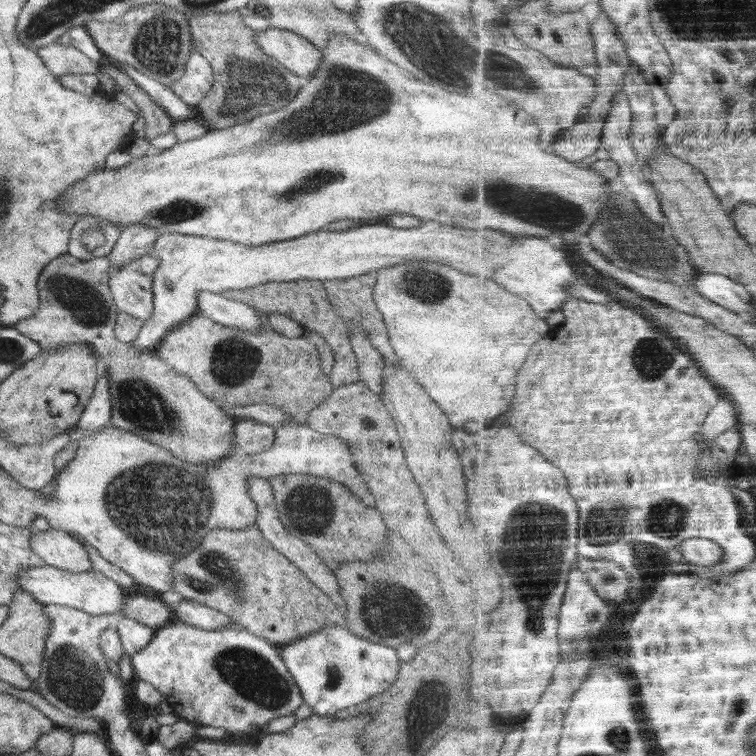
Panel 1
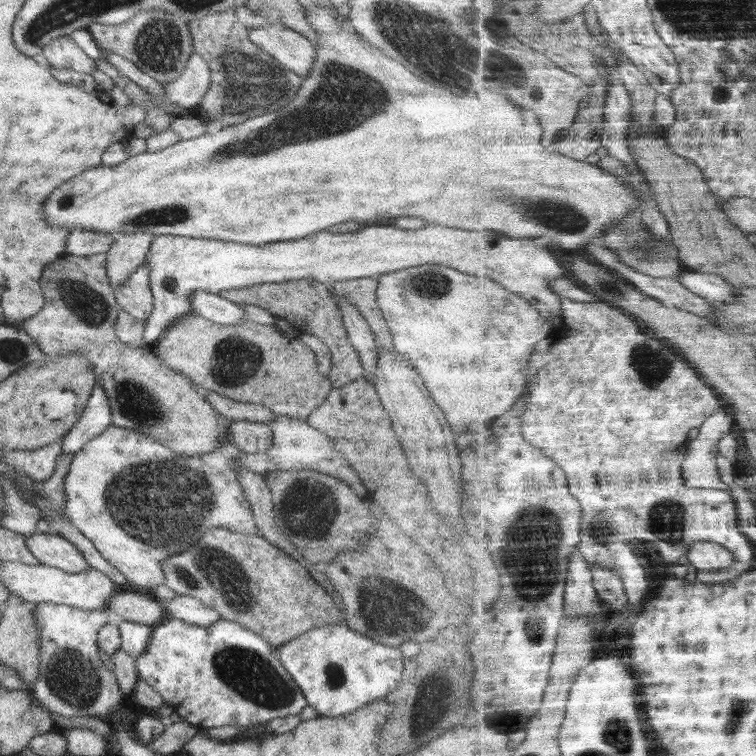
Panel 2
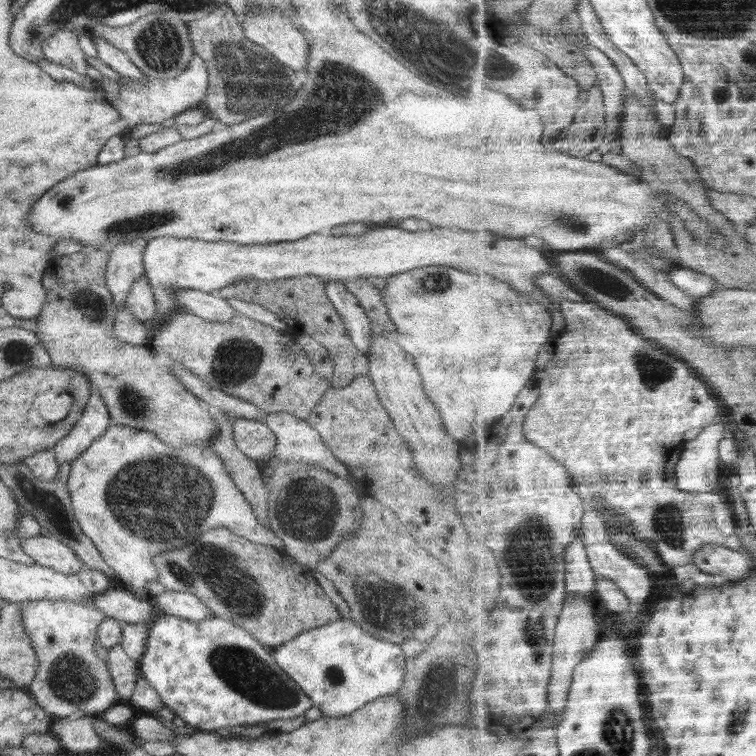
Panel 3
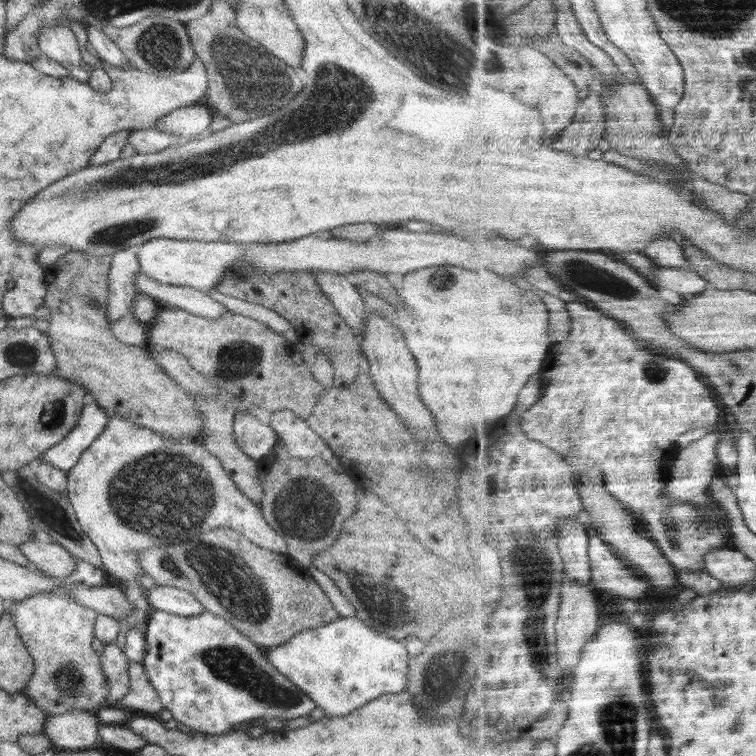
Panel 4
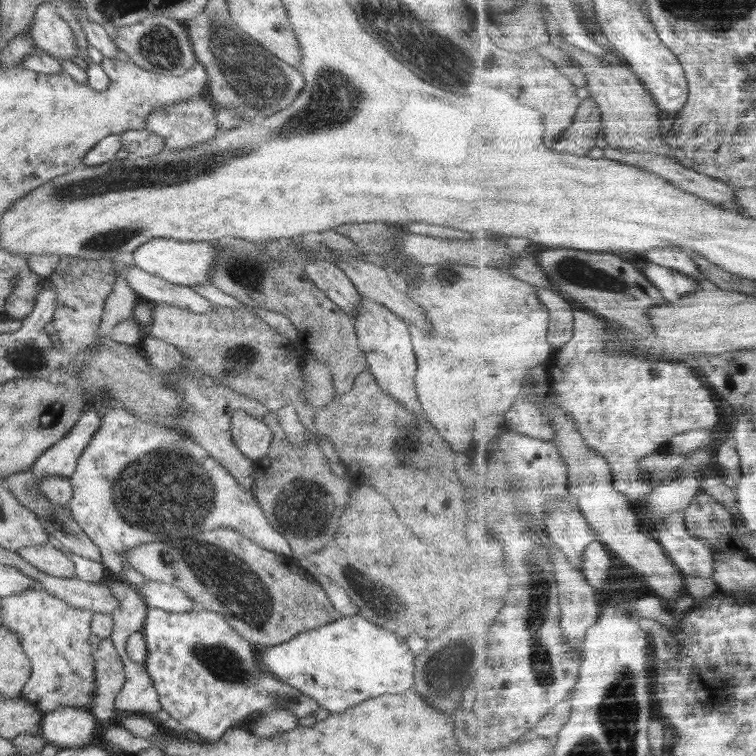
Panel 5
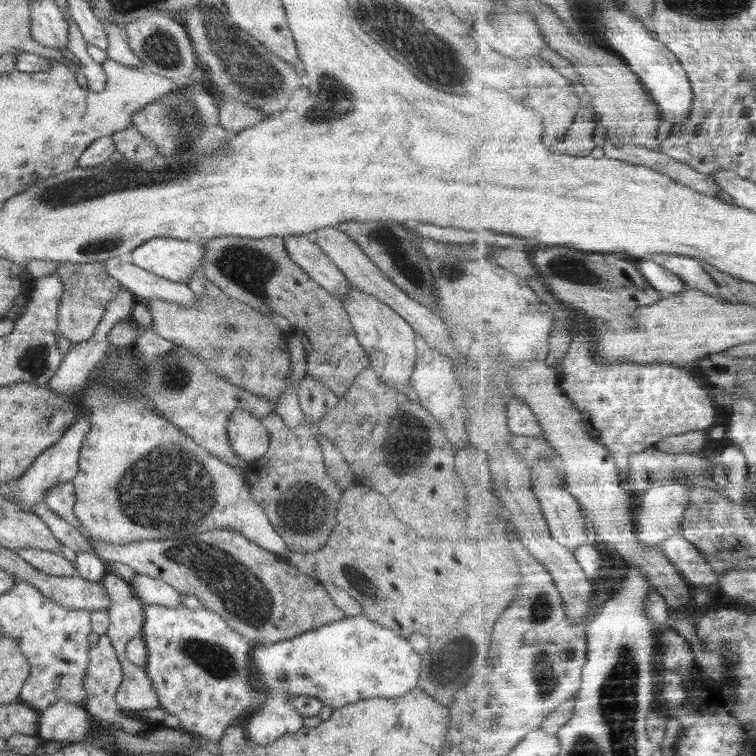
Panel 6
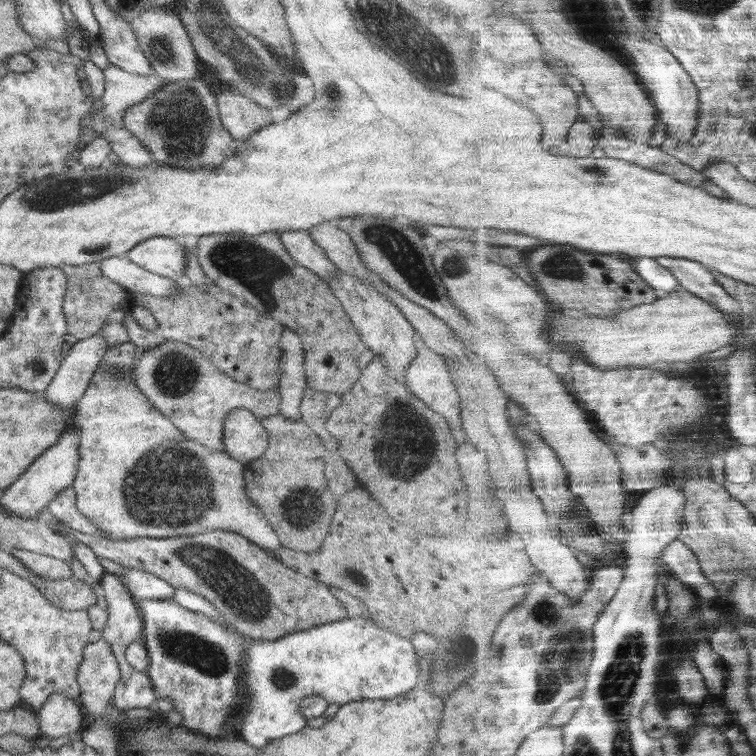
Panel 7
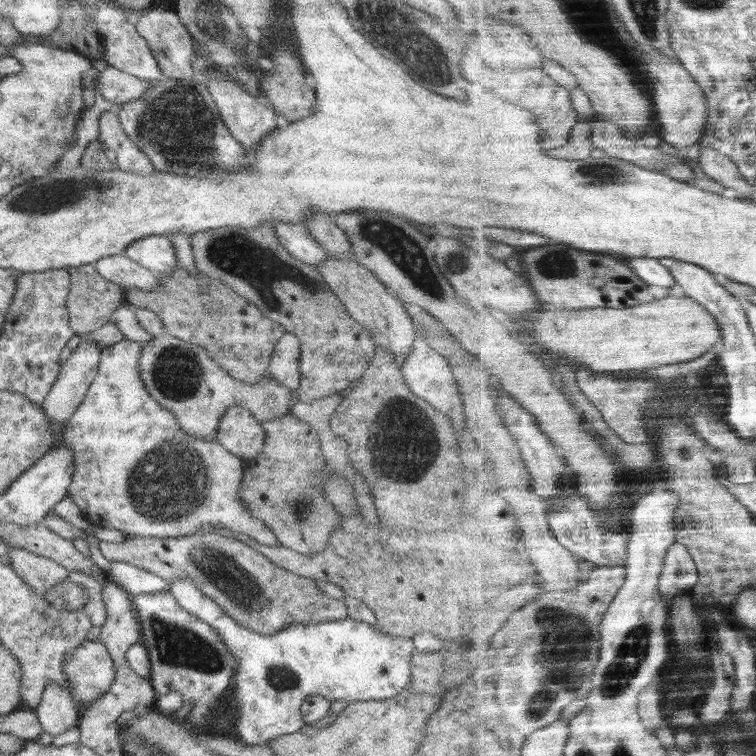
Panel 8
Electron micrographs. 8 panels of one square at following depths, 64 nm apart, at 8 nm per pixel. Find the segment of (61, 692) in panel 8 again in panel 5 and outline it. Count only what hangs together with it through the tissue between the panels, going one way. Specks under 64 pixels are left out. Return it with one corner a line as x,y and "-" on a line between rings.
61,707
43,714
40,735
61,749
86,746
94,740
96,722
89,710

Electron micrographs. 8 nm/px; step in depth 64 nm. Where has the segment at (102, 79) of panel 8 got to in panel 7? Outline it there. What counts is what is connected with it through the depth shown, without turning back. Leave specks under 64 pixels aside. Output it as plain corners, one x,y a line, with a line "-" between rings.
108,63
107,67
102,70
102,73
104,74
106,86
104,86
105,91
100,98
100,102
104,106
100,110
96,110
91,119
91,130
94,137
104,135
111,127
116,129
125,128
125,113
131,107
141,104
147,98
159,92
166,82
165,79
155,73
152,73
152,75
134,74
112,65
112,63

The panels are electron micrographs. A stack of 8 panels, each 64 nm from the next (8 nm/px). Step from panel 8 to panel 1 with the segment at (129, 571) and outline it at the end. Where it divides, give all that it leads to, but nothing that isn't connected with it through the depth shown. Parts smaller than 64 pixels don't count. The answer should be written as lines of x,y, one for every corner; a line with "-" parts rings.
185,599
178,605
171,606
178,621
185,622
204,630
224,630
228,626
237,626
224,612
206,607
198,602

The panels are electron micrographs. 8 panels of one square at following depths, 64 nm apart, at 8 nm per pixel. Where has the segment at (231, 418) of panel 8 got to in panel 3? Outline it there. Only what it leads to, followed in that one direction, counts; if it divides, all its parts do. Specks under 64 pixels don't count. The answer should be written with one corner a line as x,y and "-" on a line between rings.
236,418
231,421
234,444
255,462
269,458
276,444
276,436
263,420

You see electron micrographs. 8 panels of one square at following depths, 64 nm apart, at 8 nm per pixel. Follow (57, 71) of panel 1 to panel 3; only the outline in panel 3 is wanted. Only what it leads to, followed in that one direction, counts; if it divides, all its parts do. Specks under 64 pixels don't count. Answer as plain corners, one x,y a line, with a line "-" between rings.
58,30
42,42
45,59
60,66
71,68
78,73
86,73
88,62
80,48
75,31

